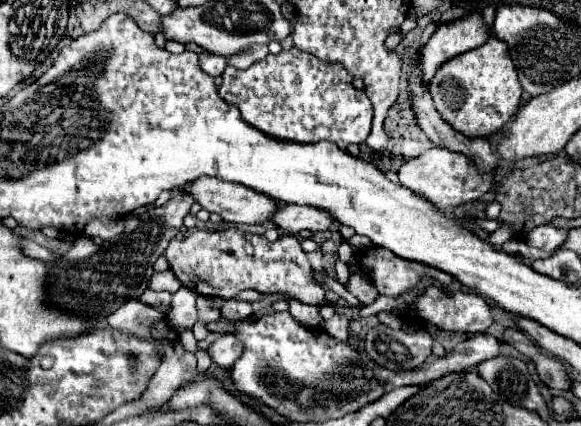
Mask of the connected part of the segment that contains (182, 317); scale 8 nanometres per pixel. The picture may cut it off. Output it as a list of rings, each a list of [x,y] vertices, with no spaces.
[[[181,287],[177,293],[173,293],[171,309],[165,317],[177,335],[181,335],[181,331],[185,329],[193,329],[197,321],[197,305],[193,299],[193,291],[187,287]]]

